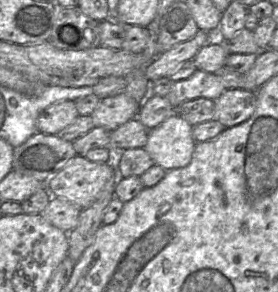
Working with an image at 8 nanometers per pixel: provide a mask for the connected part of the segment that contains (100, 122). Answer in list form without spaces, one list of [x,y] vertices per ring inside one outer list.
[[[126,92],[100,99],[90,115],[95,127],[112,131],[137,117],[141,104]]]

